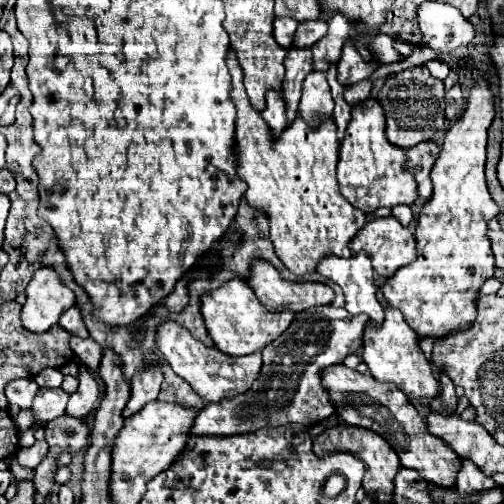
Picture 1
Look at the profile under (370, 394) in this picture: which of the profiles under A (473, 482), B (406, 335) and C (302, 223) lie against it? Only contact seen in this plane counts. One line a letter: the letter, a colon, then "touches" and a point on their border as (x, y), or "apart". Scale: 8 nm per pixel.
A: touches (457, 473)
B: touches (392, 383)
C: apart

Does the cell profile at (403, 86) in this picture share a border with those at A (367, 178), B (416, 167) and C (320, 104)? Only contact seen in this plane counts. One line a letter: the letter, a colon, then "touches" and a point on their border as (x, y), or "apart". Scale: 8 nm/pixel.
A: touches (385, 128)
B: touches (416, 144)
C: apart

